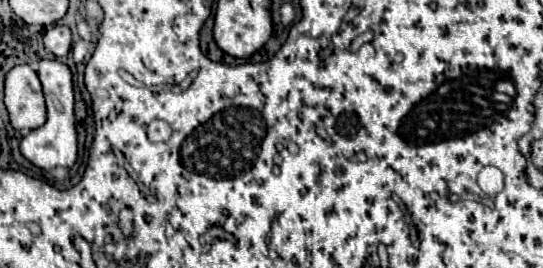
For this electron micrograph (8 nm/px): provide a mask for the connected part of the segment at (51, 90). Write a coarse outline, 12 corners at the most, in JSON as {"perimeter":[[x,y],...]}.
{"perimeter":[[42,59],[48,119],[22,155],[36,167],[78,159],[74,81],[66,63]]}

